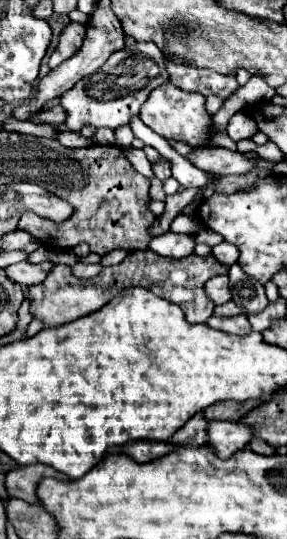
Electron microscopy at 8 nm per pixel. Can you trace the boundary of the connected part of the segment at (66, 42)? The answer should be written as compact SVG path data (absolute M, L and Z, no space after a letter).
M71 22L63 32L61 32L61 38L59 38L59 44L55 48L55 52L51 54L49 58L49 68L55 70L57 66L61 66L63 62L69 60L77 48L82 45L85 37L86 27L76 22Z

